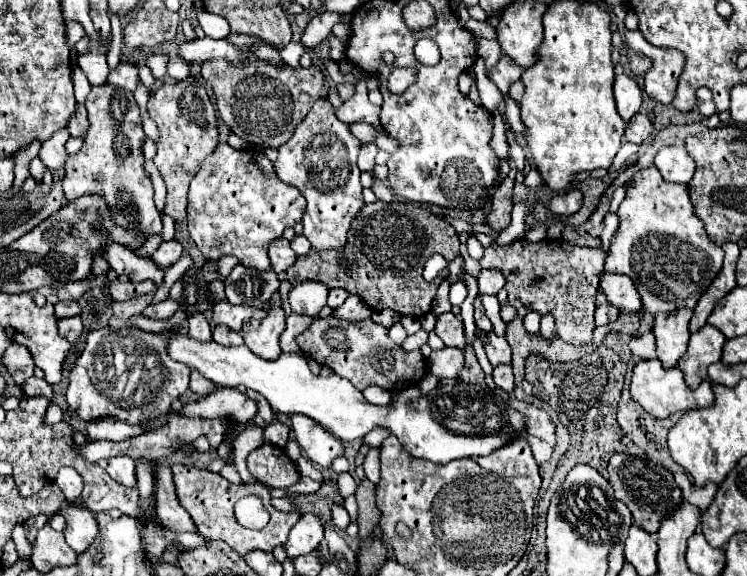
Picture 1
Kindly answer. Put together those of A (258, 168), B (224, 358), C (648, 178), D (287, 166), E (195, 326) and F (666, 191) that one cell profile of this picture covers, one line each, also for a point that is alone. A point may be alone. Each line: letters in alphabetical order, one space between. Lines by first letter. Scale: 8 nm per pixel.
A
B
C F
D
E

